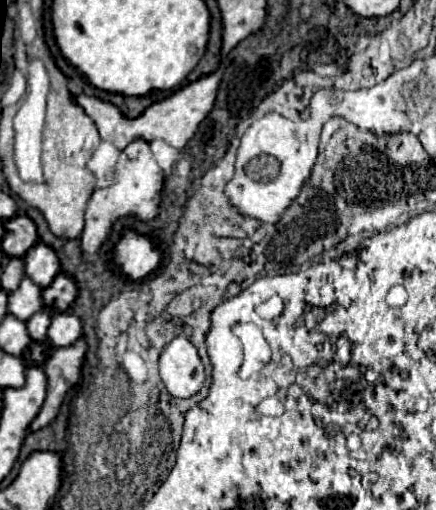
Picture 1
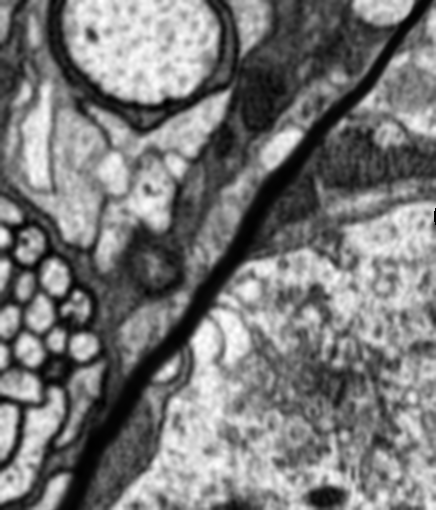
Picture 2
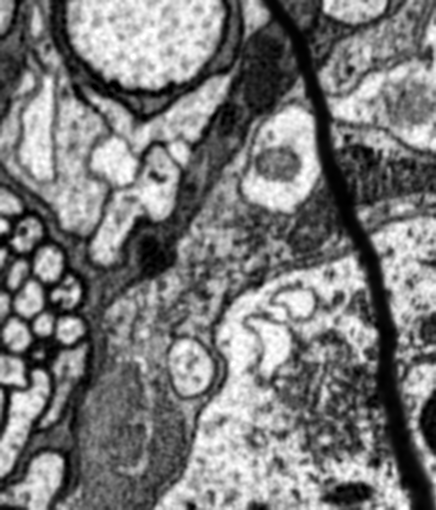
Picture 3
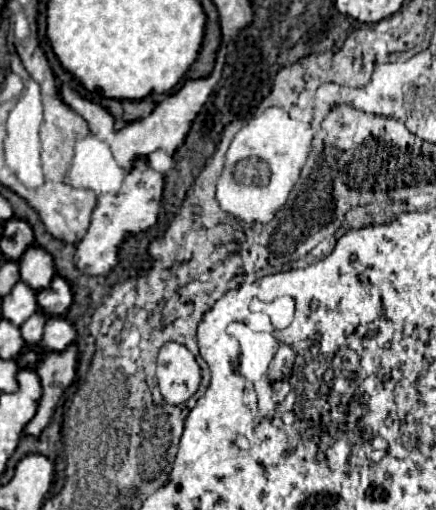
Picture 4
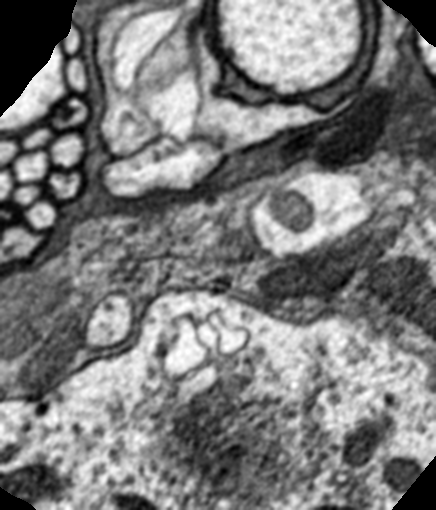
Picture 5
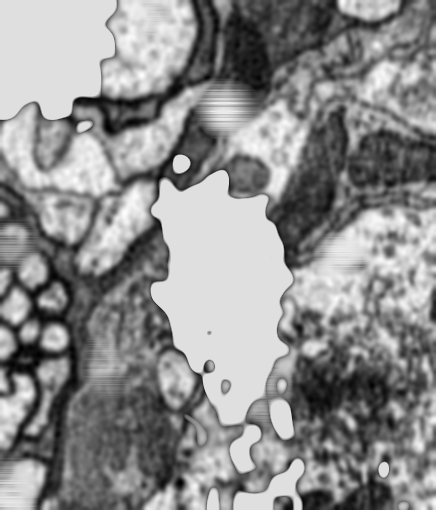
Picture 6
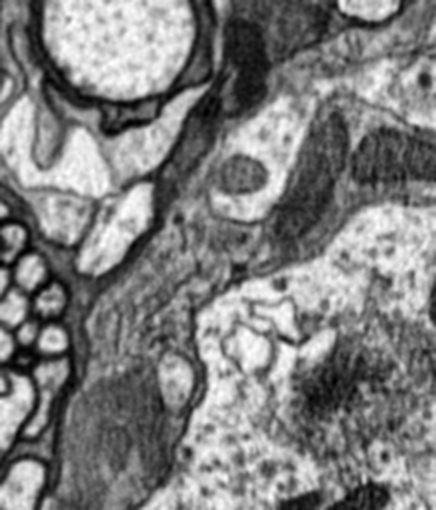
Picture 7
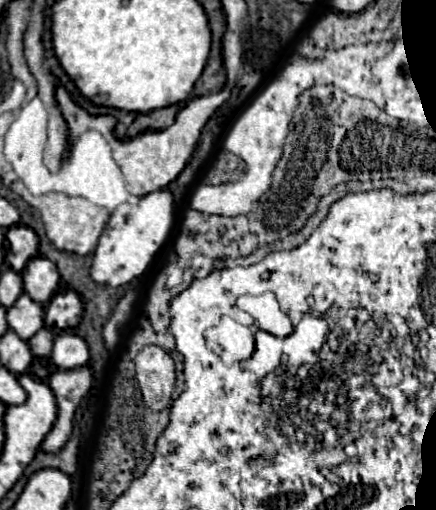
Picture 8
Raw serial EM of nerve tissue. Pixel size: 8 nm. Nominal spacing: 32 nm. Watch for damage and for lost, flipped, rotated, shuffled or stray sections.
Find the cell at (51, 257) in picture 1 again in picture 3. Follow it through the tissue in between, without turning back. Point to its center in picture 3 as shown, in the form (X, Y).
(49, 262)

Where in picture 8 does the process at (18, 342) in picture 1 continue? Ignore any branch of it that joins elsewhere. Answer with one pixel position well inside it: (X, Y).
(15, 353)

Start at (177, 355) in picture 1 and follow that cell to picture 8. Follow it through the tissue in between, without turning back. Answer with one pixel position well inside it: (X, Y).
(156, 379)

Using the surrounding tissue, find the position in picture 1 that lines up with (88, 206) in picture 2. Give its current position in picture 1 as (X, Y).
(77, 198)

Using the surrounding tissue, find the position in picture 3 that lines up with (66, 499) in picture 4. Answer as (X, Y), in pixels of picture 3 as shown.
(77, 496)

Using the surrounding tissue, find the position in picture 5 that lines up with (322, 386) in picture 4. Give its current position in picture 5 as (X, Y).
(215, 422)

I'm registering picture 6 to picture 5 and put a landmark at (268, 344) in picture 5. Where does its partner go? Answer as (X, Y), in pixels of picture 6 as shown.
(313, 292)

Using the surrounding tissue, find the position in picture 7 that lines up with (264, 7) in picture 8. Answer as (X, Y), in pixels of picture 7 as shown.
(247, 0)

